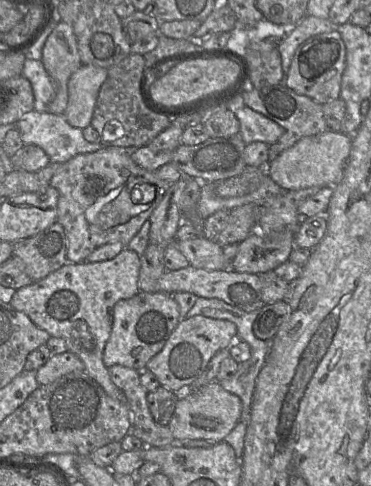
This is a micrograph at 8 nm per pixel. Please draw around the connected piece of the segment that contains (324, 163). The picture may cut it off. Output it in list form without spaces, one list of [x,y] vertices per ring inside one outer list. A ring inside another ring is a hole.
[[[327,130],[323,133],[303,137],[293,146],[284,150],[273,161],[268,162],[266,174],[286,191],[298,191],[311,187],[334,187],[343,178],[344,168],[349,159],[352,137]]]

